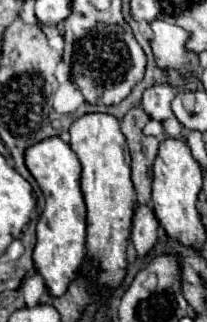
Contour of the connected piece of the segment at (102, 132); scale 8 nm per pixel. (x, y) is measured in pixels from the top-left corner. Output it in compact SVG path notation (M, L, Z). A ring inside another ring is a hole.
M84 114L76 118L70 126L70 148L76 152L80 164L82 164L82 194L86 200L88 208L88 254L86 258L96 258L100 262L102 274L98 276L98 284L104 286L118 286L124 280L124 266L128 264L126 260L126 246L128 246L128 236L132 228L132 210L134 210L134 200L136 192L130 180L130 164L126 160L126 138L120 130L120 120L112 114Z

